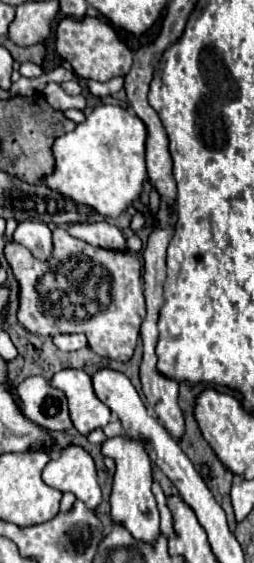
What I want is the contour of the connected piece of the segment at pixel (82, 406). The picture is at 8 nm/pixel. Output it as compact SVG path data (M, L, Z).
M64 369L56 373L50 383L66 393L72 423L82 435L88 435L98 427L106 427L110 421L110 409L96 397L92 377L88 373L82 369Z

